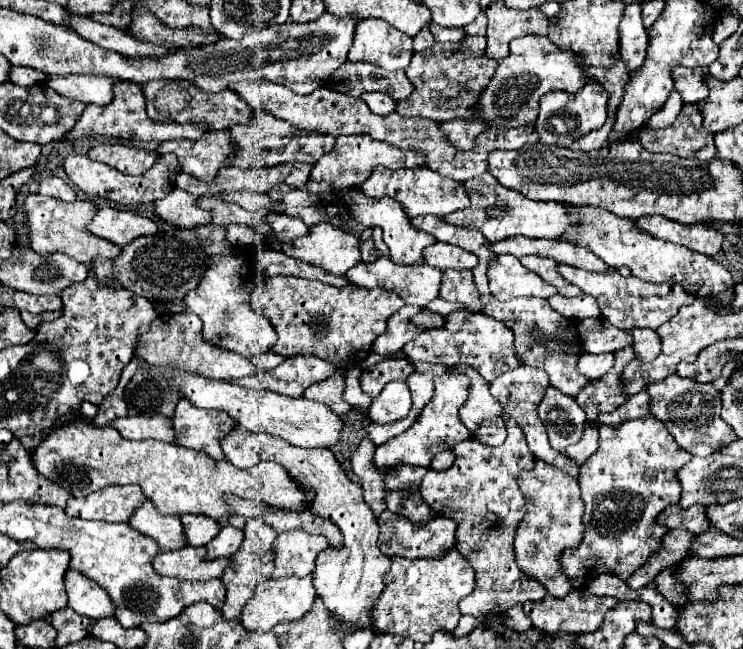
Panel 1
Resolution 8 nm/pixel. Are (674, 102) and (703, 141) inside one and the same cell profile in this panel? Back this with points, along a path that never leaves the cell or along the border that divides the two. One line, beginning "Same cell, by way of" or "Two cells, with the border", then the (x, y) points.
Two cells, with the border (656, 129), (671, 127), (685, 103)

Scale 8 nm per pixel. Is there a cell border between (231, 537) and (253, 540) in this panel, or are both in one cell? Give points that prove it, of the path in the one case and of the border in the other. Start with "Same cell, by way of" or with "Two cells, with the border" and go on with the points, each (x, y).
Two cells, with the border (229, 523), (232, 526), (234, 526), (234, 528), (238, 528), (238, 530), (241, 530), (244, 533), (244, 541), (242, 542), (240, 549), (231, 557)

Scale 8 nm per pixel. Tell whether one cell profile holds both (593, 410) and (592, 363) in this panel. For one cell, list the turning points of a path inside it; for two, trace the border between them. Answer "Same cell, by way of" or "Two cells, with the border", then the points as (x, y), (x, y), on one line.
Two cells, with the border (589, 381), (603, 378), (604, 374), (607, 374), (614, 367), (615, 358), (613, 353)

